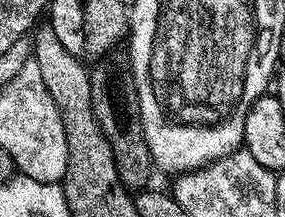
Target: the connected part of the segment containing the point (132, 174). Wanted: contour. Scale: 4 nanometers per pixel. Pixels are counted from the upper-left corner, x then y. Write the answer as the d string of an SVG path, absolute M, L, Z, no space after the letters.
M116 49L100 55L90 68L91 104L97 117L97 125L113 149L113 165L117 165L117 177L128 189L143 189L153 172L149 145L145 141L145 129L141 125L141 105L137 97L137 85L131 68L131 57L126 50Z

